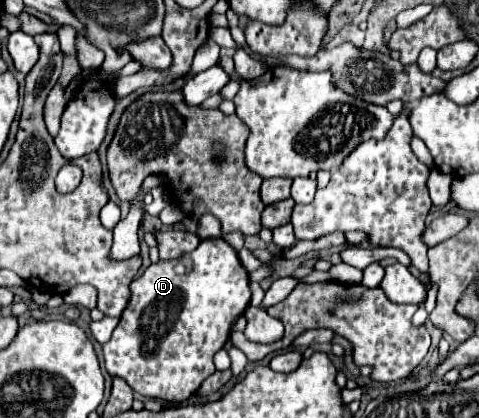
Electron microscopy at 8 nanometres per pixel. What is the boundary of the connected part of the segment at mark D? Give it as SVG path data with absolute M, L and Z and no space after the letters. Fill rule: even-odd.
M206 238L206 240L200 240L200 246L194 250L194 252L188 252L180 258L174 258L174 260L158 260L156 264L150 264L142 276L138 276L134 282L132 282L132 296L130 296L130 302L128 306L124 308L122 316L120 316L120 322L118 326L114 328L112 332L112 338L104 344L104 360L106 360L106 370L110 372L110 376L120 376L128 382L128 386L144 396L144 398L162 398L162 400L170 400L170 402L182 402L186 400L190 394L194 394L200 384L216 370L214 368L214 354L218 350L224 348L224 344L228 342L230 338L230 332L232 332L232 326L234 322L238 320L238 316L244 314L244 310L248 308L250 304L250 288L248 288L248 274L246 270L242 270L242 264L238 262L238 252L224 240L224 238Z

